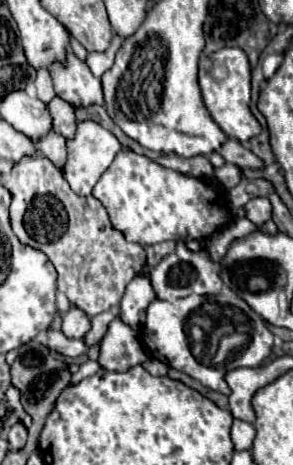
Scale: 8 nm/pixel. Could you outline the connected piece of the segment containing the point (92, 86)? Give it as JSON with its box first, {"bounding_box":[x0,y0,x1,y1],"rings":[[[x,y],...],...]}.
{"bounding_box":[49,52,103,106],"rings":[[[67,52],[65,62],[51,62],[49,66],[55,94],[67,100],[71,106],[103,104],[101,82],[91,74],[87,64],[73,52]]]}

